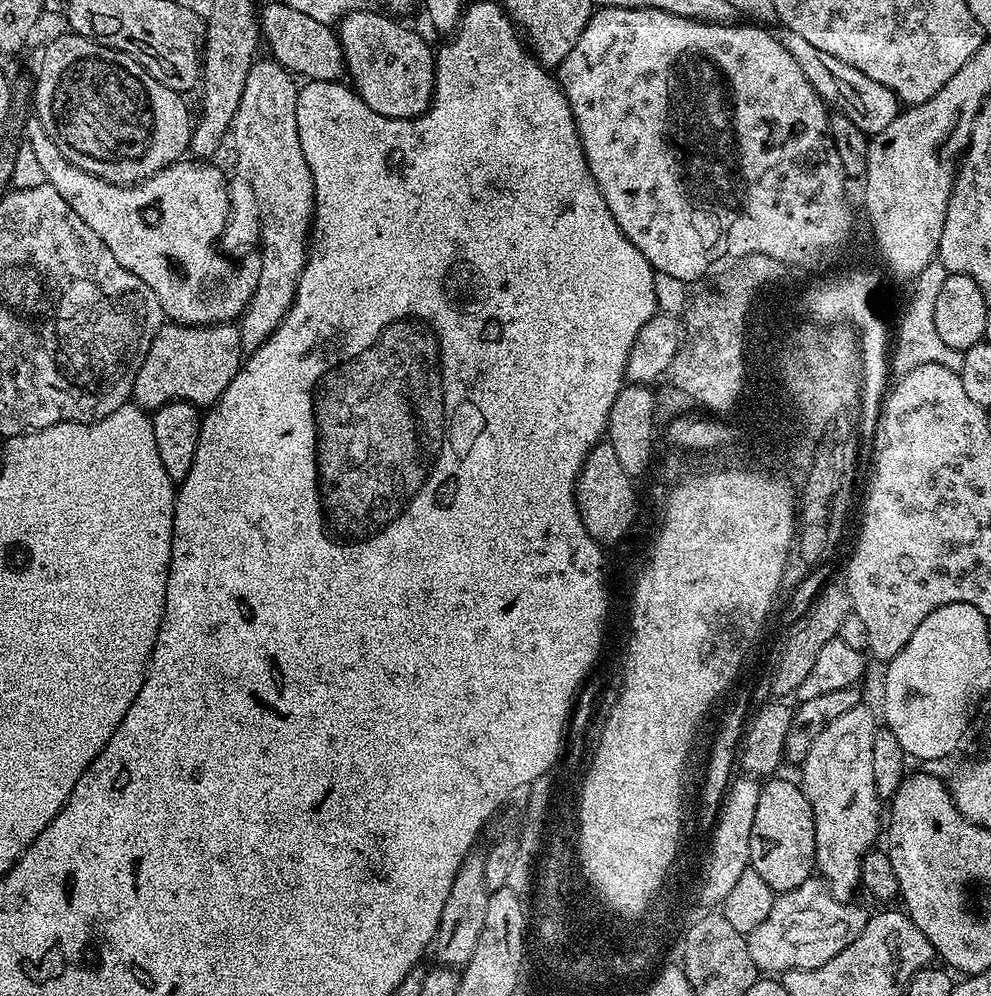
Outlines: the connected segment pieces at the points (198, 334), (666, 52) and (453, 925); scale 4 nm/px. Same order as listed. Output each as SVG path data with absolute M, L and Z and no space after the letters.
M165 322L154 334L132 387L136 407L155 410L172 400L211 406L230 386L242 363L240 329L235 323L189 326Z
M597 7L586 22L586 30L582 30L578 42L574 42L574 50L566 54L554 72L572 111L586 162L594 174L594 182L598 182L598 190L602 190L602 198L606 198L614 222L618 222L622 234L642 250L653 270L685 282L707 277L713 271L712 264L718 263L724 255L740 256L736 258L768 256L780 266L793 264L796 268L816 268L823 260L834 259L852 236L852 212L844 193L846 177L838 150L834 150L832 131L828 128L829 109L814 86L810 86L806 74L802 74L802 66L790 58L790 52L775 35L771 36L762 26L754 28L750 24L736 23L708 24L705 20L682 18L653 8Z
M470 854L464 859L454 878L454 886L450 886L450 898L446 898L446 906L442 906L442 922L438 922L434 941L434 953L440 959L437 961L457 970L463 969L470 962L470 954L474 954L474 946L478 946L478 937L486 922L490 893L486 886L484 856L476 855Z

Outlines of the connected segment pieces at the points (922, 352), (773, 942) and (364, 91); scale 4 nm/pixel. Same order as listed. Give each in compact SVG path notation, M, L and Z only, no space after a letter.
M933 262L915 277L912 288L912 309L900 320L900 325L894 328L894 343L890 348L890 368L897 377L902 377L910 370L927 364L946 366L950 370L959 372L962 366L964 353L954 350L954 346L946 346L942 342L941 335L935 326L934 306L938 302L938 294L942 294L942 282L946 282L949 272L944 269L943 264Z
M820 878L807 880L794 890L779 893L762 926L747 933L750 958L754 958L757 969L764 974L817 968L822 962L830 962L830 958L842 954L842 950L846 950L866 926L869 909L856 903L839 900Z
M370 11L352 12L338 24L347 75L352 75L356 95L374 110L374 114L413 120L432 104L432 91L436 85L433 45L428 45L414 29L383 16L388 15L383 11Z

